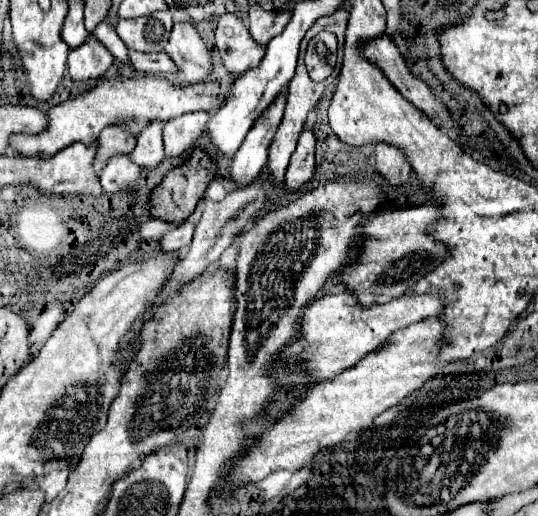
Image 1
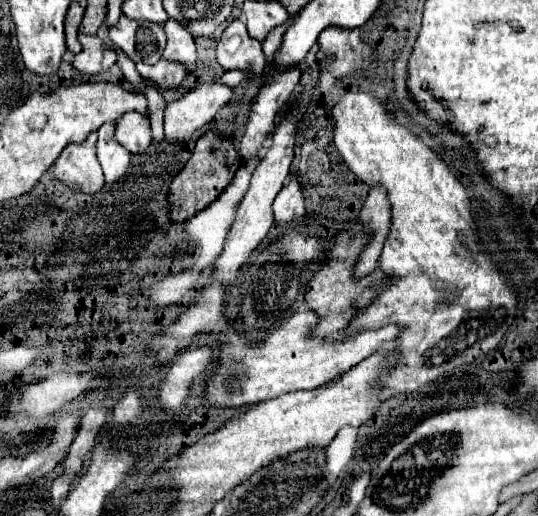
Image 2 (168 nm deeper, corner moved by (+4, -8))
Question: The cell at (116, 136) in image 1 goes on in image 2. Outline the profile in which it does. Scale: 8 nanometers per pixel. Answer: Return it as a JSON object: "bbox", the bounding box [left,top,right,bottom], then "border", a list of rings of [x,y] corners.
{"bbox":[116,112,152,154],"border":[[[126,112],[116,122],[116,140],[132,154],[144,152],[152,142],[150,116],[140,116],[138,112]]]}

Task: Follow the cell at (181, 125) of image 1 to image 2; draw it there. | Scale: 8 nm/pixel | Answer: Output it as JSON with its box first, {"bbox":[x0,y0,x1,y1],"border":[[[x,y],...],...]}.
{"bbox":[164,82,234,140],"border":[[[220,82],[200,84],[188,96],[166,102],[164,108],[164,134],[168,140],[188,140],[196,130],[204,128],[216,112],[226,106],[234,90]]]}

